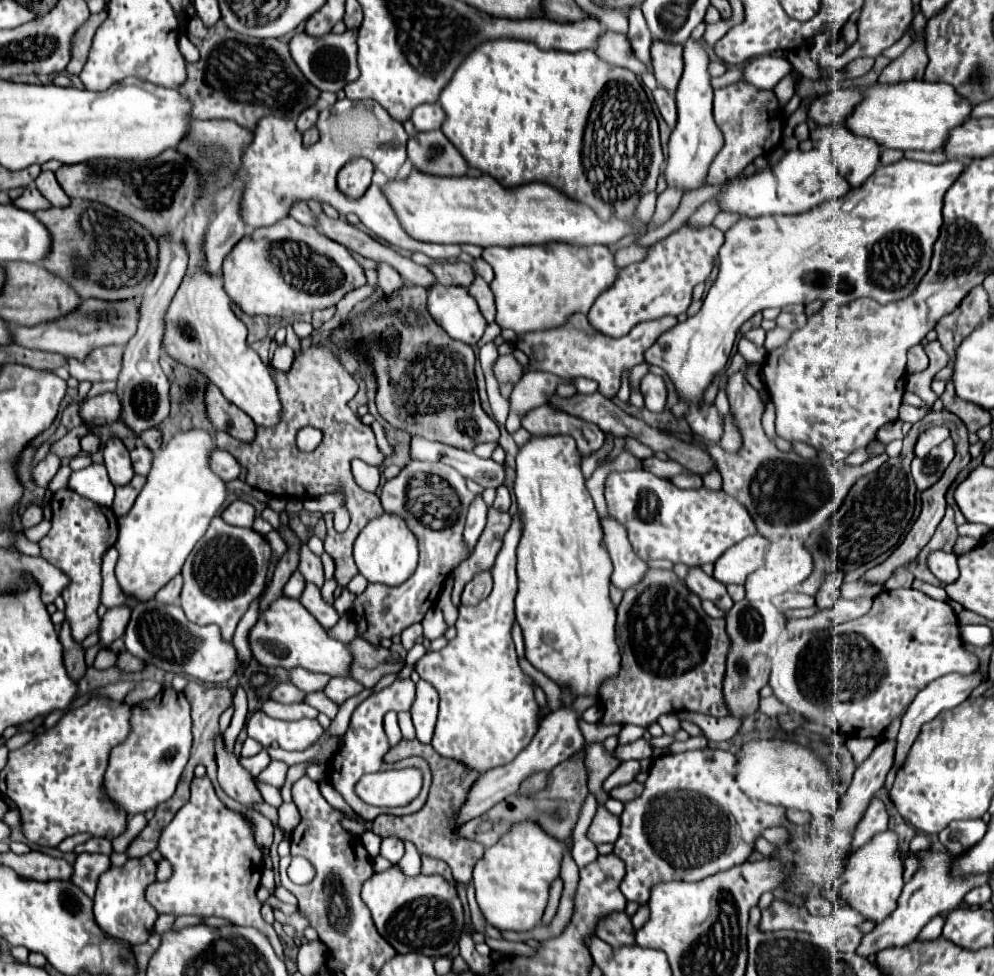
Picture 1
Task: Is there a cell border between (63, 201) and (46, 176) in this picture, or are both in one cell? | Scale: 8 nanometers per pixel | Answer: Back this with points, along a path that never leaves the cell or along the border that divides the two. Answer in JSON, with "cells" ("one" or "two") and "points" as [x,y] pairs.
{"cells":"one","points":[[50,189]]}

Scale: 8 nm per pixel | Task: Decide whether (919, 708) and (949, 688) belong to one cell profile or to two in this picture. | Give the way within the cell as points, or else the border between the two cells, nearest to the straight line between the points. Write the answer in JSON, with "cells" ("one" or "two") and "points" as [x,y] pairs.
{"cells":"one","points":[[936,693]]}

